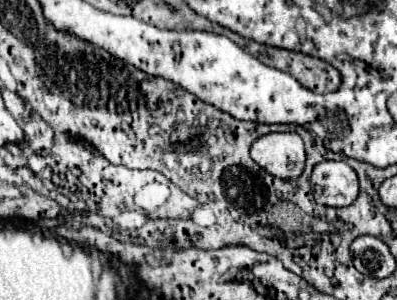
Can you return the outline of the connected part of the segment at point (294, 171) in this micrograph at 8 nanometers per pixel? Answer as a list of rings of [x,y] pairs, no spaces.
[[[269,133],[251,145],[251,159],[279,179],[297,179],[305,169],[305,147],[297,133]]]

